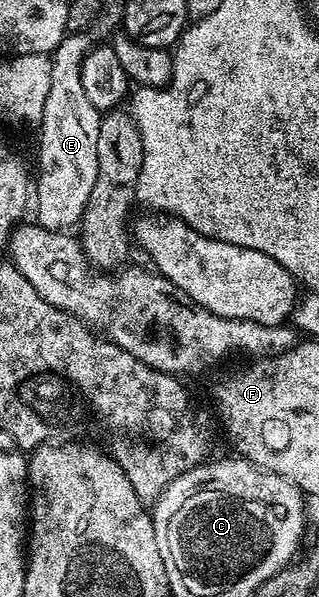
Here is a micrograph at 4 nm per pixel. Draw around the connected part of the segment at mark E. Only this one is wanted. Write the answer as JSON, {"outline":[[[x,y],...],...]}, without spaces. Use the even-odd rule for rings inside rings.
{"outline":[[[86,32],[67,33],[50,55],[52,84],[48,84],[48,100],[44,100],[42,131],[38,134],[38,170],[36,166],[36,222],[45,230],[66,232],[77,227],[88,204],[92,184],[96,184],[96,140],[100,140],[102,114],[92,108],[80,81],[82,61],[92,45],[90,36]]]}

